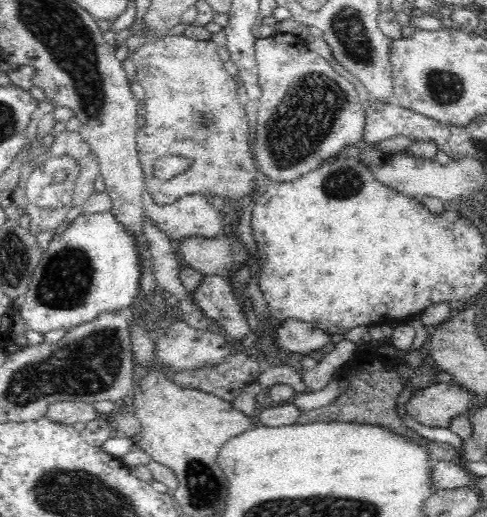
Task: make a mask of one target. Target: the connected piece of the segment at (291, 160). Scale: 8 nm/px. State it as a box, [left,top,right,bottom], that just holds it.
[251,32,366,182]

